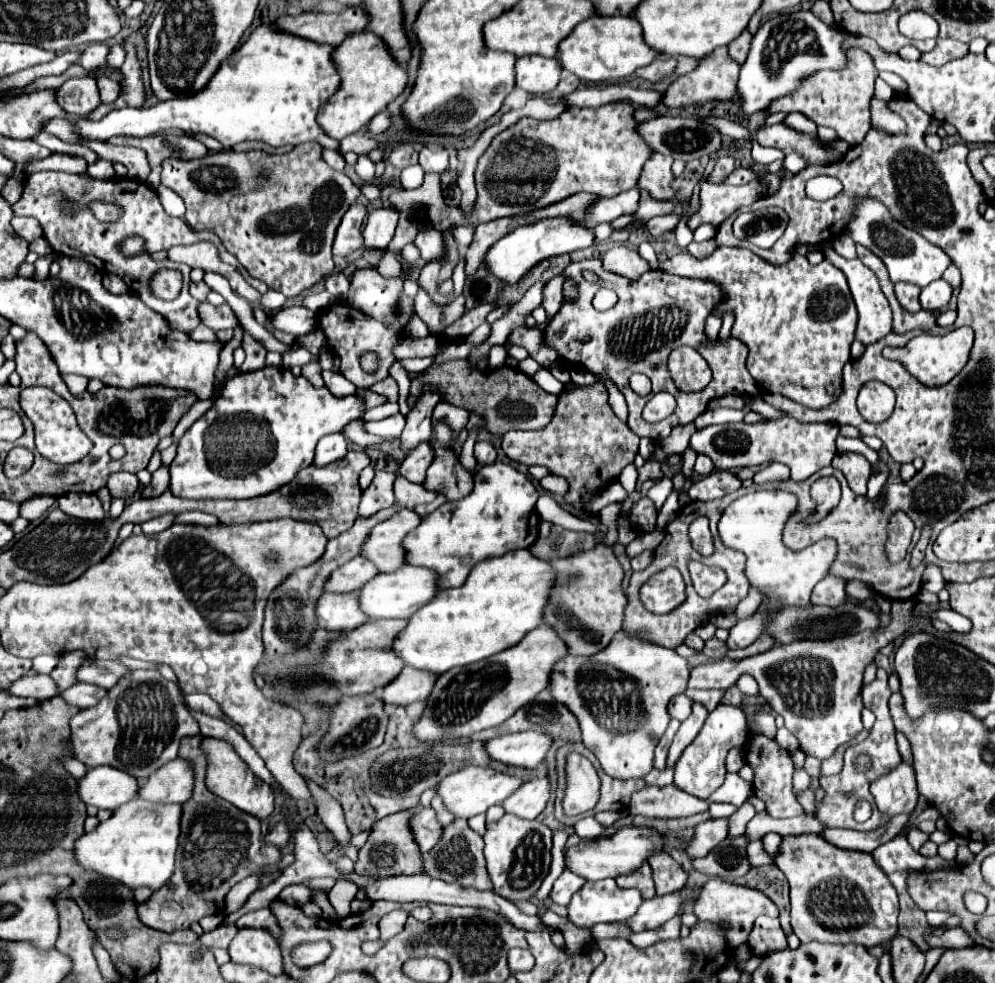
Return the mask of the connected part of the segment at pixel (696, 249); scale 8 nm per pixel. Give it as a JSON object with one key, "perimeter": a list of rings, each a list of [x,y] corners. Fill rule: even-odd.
{"perimeter":[[[710,239],[710,241],[704,241],[704,243],[690,243],[688,245],[688,251],[698,259],[698,257],[708,257],[712,251],[716,249],[716,243]]]}

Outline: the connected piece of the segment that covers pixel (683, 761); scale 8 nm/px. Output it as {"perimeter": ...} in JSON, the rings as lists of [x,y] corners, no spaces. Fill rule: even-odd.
{"perimeter":[[[718,705],[714,711],[708,714],[702,731],[694,739],[694,743],[684,751],[684,755],[678,759],[674,767],[674,785],[682,791],[688,791],[690,795],[698,799],[708,799],[724,781],[726,767],[724,759],[726,753],[732,747],[740,747],[748,737],[748,725],[746,715],[742,709],[732,705]]]}

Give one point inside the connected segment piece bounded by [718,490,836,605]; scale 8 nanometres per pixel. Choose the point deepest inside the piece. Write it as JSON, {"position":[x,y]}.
{"position":[786,577]}

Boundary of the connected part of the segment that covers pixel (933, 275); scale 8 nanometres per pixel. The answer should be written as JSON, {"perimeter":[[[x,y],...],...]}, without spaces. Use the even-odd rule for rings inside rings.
{"perimeter":[[[872,199],[868,203],[860,203],[860,211],[856,211],[856,219],[848,223],[848,235],[884,261],[892,283],[904,281],[918,287],[926,287],[934,279],[940,279],[946,267],[952,263],[950,257],[940,247],[932,245],[916,231],[906,229],[902,223],[896,223],[888,215],[888,209],[882,203]]]}

